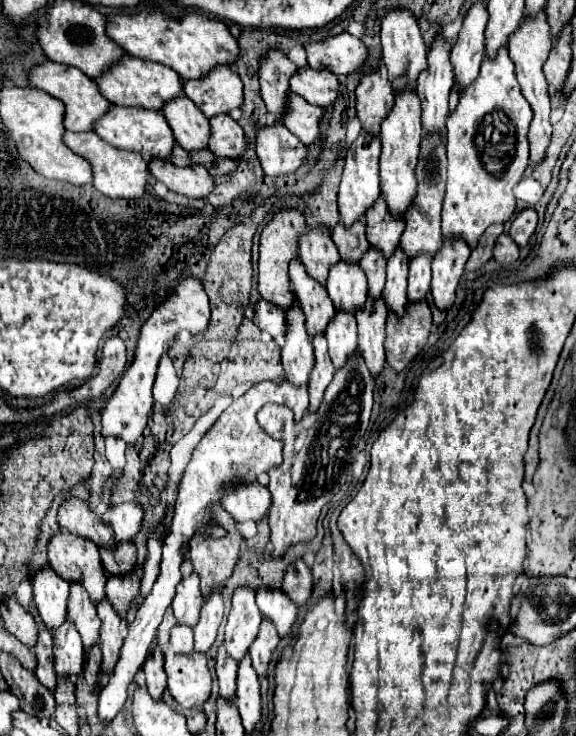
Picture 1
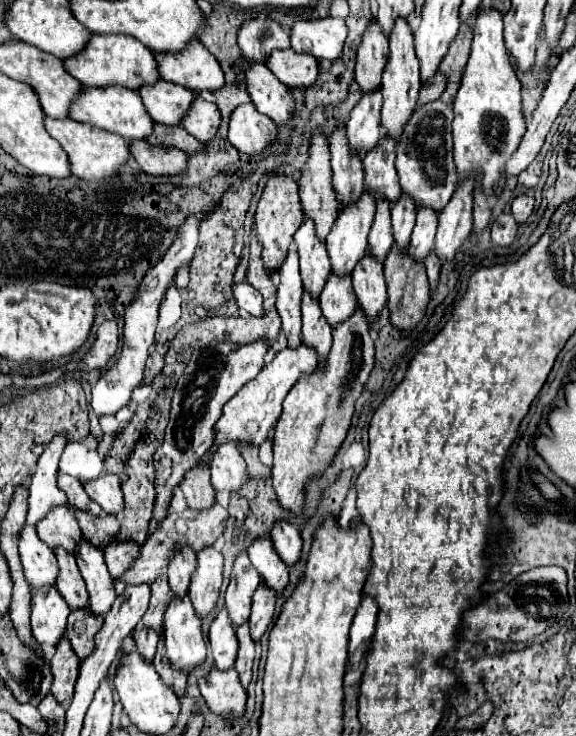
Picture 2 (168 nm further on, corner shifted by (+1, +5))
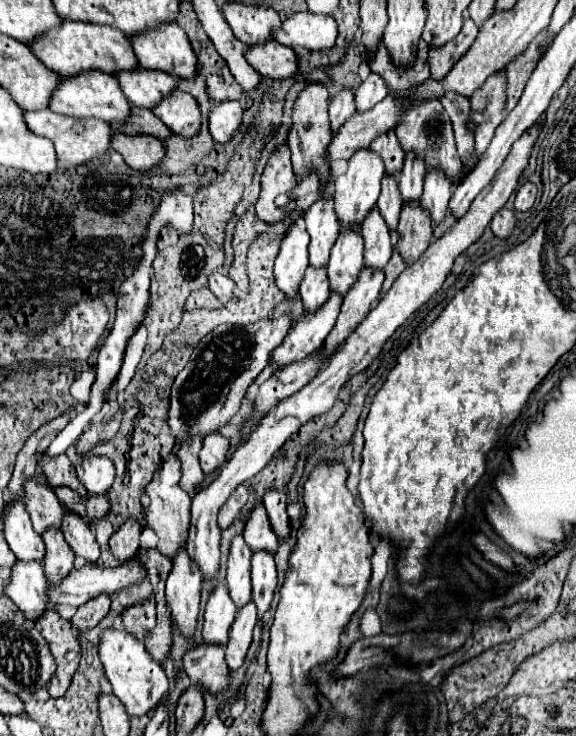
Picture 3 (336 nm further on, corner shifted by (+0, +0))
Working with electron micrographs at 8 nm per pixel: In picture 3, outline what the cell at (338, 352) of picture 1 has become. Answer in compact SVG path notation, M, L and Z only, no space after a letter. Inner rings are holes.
M360 230L356 234L338 234L336 246L328 260L330 290L346 296L350 286L356 282L358 272L364 266L364 242L360 242Z

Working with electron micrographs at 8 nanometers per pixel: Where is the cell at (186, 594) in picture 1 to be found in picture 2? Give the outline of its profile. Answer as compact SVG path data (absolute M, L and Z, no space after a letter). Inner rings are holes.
M181 549L169 563L167 575L169 575L169 585L173 597L185 597L189 583L191 583L191 573L195 573L197 565L197 555L191 549Z

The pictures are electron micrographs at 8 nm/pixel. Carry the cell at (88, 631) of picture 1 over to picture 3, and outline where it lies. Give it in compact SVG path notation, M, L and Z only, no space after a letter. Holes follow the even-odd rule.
M44 530L42 540L46 544L46 554L42 560L44 574L48 574L48 582L58 584L74 568L72 548L64 542L60 530Z

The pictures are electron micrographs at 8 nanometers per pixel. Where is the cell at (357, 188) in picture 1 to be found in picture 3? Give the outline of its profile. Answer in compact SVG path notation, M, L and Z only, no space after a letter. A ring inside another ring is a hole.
M372 72L356 90L356 106L358 112L370 110L372 106L376 106L376 102L384 100L384 94L388 94L388 86L386 82L380 78L380 74Z

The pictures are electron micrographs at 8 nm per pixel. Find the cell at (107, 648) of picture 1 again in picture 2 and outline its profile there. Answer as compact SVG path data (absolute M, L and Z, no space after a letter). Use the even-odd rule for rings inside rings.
M83 541L83 545L79 545L77 553L75 553L79 571L87 583L87 591L89 591L89 607L95 615L107 617L107 613L111 611L111 605L115 601L115 581L111 579L103 553L93 547L89 541Z

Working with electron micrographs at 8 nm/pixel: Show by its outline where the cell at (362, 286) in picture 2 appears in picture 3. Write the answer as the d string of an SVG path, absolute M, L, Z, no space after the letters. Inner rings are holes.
M372 210L372 214L368 214L368 218L364 218L362 236L364 236L366 266L384 268L392 256L392 240L390 240L390 230L388 230L380 210Z

